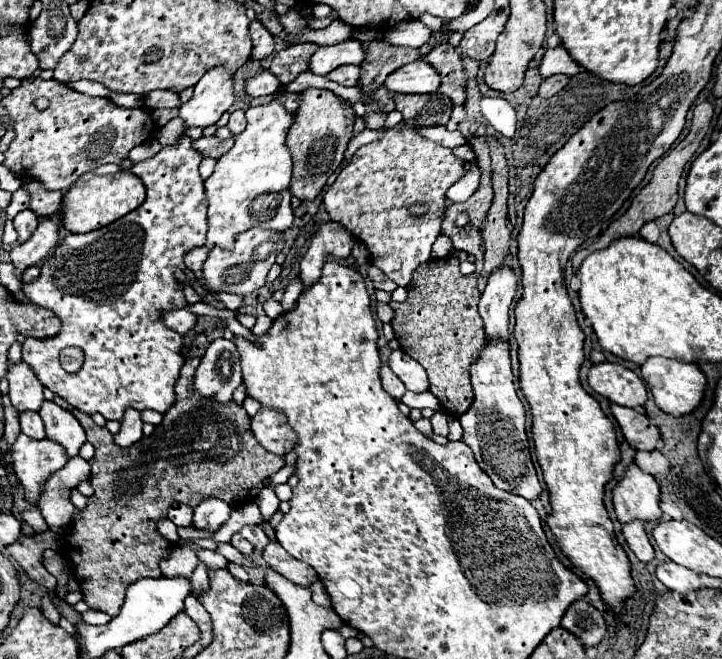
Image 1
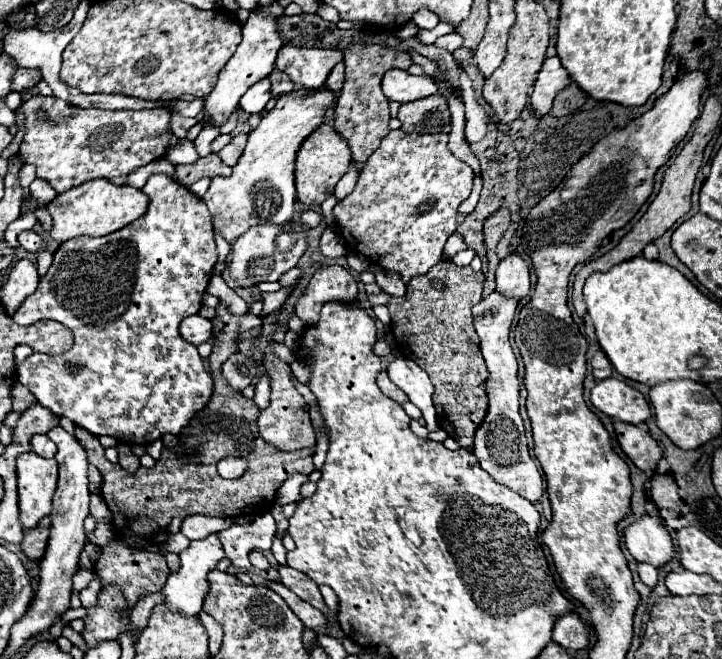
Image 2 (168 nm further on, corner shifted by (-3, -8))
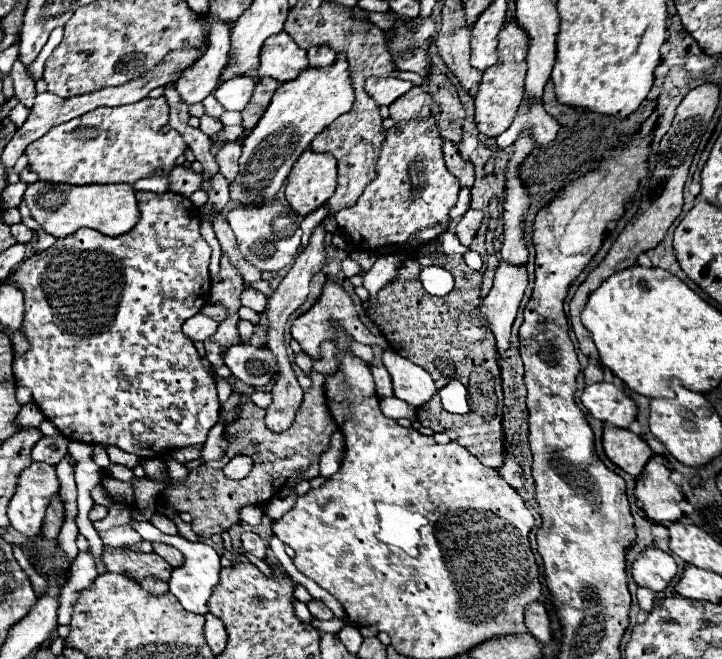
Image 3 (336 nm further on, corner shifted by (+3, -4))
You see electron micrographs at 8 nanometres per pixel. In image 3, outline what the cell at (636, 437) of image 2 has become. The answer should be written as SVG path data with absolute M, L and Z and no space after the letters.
M609 424L603 430L603 450L615 466L635 478L643 472L647 460L653 456L647 442L637 434Z

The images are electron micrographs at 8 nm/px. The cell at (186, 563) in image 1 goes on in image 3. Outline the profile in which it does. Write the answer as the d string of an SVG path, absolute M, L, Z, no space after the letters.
M153 542L153 552L159 554L161 558L165 558L173 568L179 568L179 564L183 564L183 556L181 552L177 552L177 548L163 544L163 542Z

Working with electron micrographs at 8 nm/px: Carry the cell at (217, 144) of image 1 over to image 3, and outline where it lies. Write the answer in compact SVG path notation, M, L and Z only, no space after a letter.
M220 172L211 178L211 190L209 190L209 202L215 210L221 210L229 202L229 184Z

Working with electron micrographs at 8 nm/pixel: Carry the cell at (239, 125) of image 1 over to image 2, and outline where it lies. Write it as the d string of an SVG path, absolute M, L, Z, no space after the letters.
M235 134L231 138L231 142L219 152L219 158L229 164L229 166L235 166L239 156L243 154L243 148L245 148L245 142L247 142L247 134Z

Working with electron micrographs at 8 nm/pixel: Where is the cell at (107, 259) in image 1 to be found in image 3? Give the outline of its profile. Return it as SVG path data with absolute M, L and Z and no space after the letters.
M137 192L137 206L141 212L139 222L125 232L123 236L105 236L91 228L81 228L75 234L59 238L51 248L33 254L31 258L23 260L15 272L5 282L15 284L25 298L25 332L31 342L31 350L25 356L17 356L13 362L13 374L19 386L27 386L33 392L35 404L41 408L47 420L67 438L85 444L101 444L101 446L117 446L125 452L139 456L141 460L159 458L167 450L185 448L193 444L203 444L207 440L209 430L219 422L219 398L215 390L213 376L203 368L201 356L195 350L193 342L181 332L181 326L187 318L195 316L209 300L211 278L209 278L209 258L211 248L199 234L201 214L191 204L189 198L165 192L165 194L151 194L151 192Z

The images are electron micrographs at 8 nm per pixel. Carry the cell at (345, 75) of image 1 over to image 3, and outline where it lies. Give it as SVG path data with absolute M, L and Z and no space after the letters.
M313 46L307 50L307 54L309 54L309 66L313 66L313 68L331 66L337 58L333 48L329 48L329 46Z

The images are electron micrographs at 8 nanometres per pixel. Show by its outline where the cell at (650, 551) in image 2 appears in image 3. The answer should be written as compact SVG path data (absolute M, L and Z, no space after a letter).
M649 546L633 562L633 580L637 582L637 586L649 588L655 594L663 592L673 582L675 576L677 576L675 560L657 546Z

